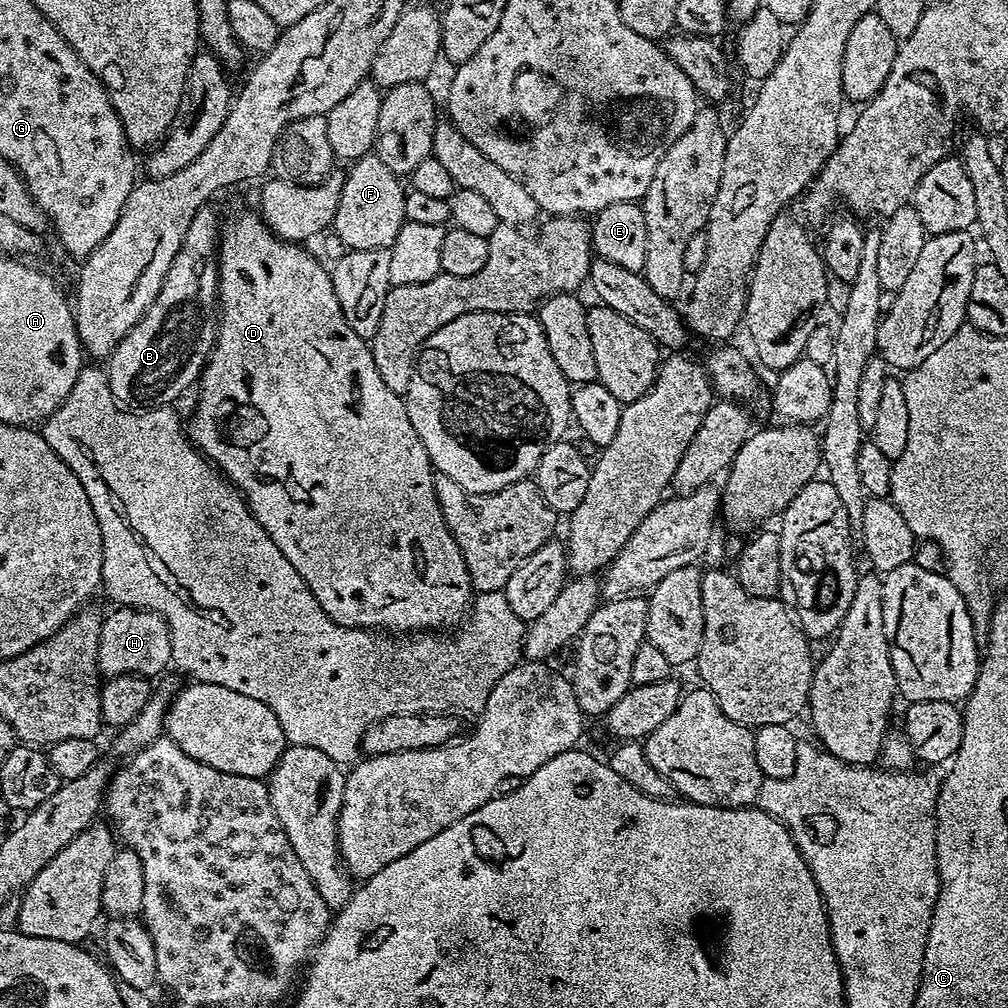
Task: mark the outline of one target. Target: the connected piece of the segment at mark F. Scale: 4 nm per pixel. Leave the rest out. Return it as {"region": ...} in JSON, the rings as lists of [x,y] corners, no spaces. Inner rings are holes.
{"region":[[[374,154],[356,157],[351,161],[349,168],[352,169],[343,173],[344,185],[332,214],[331,231],[336,231],[337,238],[349,249],[369,249],[371,246],[376,246],[372,244],[382,243],[383,245],[391,241],[404,220],[405,191],[400,190],[401,181]]]}

